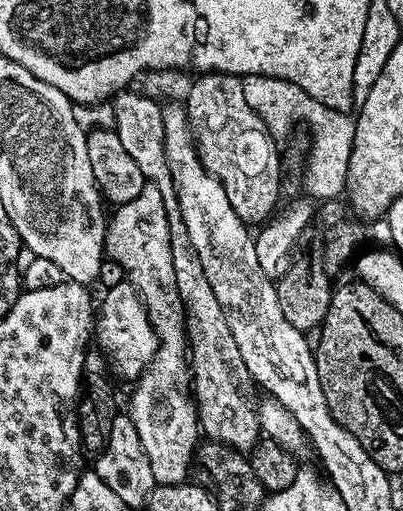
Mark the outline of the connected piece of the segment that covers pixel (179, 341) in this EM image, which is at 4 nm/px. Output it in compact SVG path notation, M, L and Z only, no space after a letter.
M151 187L149 192L150 208L143 202L135 202L113 209L114 217L110 216L105 225L105 255L123 268L145 304L158 335L156 354L133 385L128 409L130 421L136 426L136 434L140 434L144 454L148 454L155 485L185 484L190 464L192 468L200 447L200 421L195 401L178 389L188 384L188 334L179 308L178 289L174 287L170 223L164 198L156 187Z

